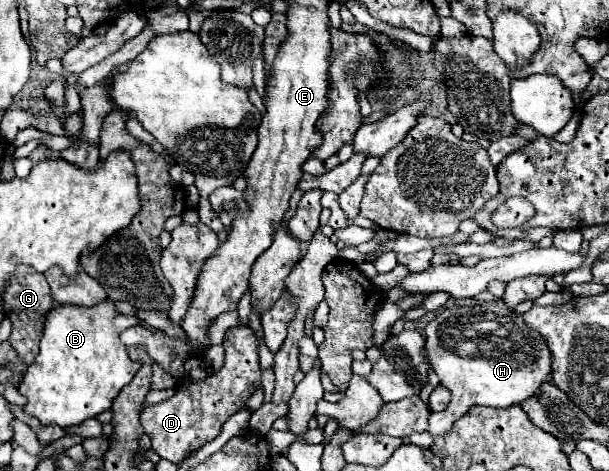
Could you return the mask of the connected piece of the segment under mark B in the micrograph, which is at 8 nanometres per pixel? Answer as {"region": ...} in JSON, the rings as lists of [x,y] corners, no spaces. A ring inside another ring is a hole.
{"region":[[[109,300],[91,308],[73,304],[55,306],[45,320],[41,350],[19,384],[19,392],[29,400],[23,410],[41,424],[55,422],[59,426],[75,426],[109,410],[121,388],[127,386],[141,368],[141,362],[131,360],[119,340],[123,330],[139,322],[135,312],[125,316]]]}

